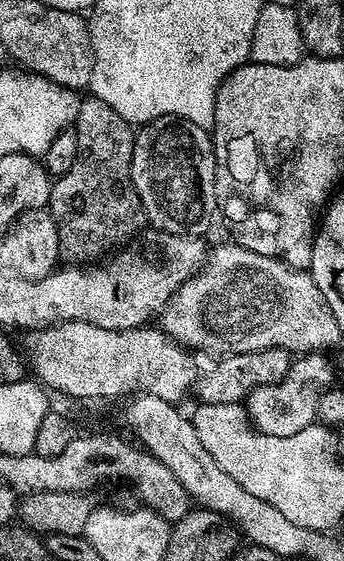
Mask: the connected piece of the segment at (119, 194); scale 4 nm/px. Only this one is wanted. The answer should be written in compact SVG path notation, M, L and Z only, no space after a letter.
M94 95L88 96L88 101L83 101L80 105L78 102L73 113L73 128L77 135L77 160L73 167L69 167L69 171L65 171L65 175L54 178L49 211L53 215L53 223L57 223L60 258L67 263L91 263L102 258L99 257L102 253L110 254L118 250L144 228L143 206L131 188L131 160L136 130L128 121L121 119L113 107L98 101Z

